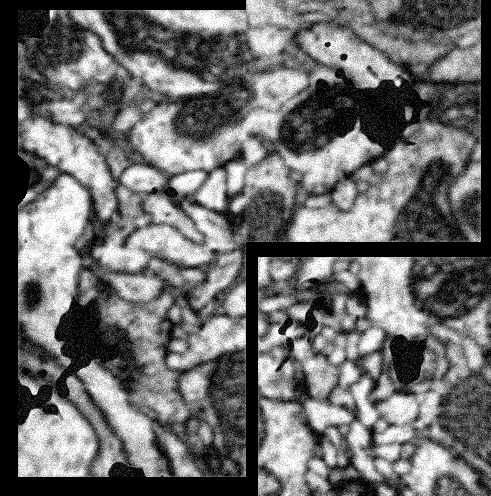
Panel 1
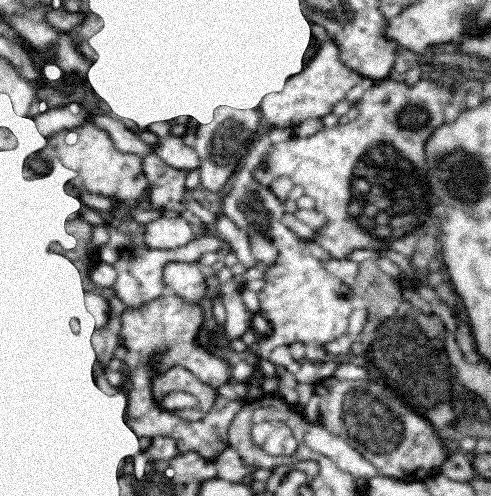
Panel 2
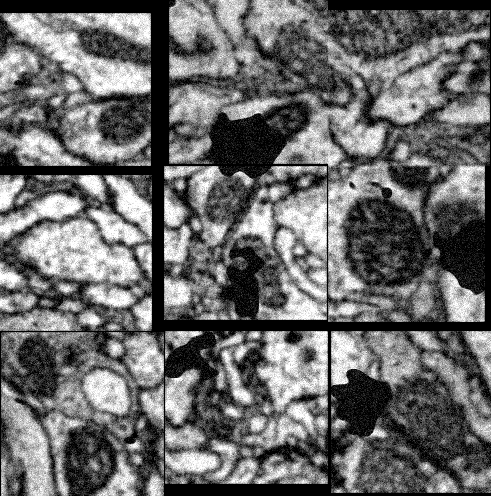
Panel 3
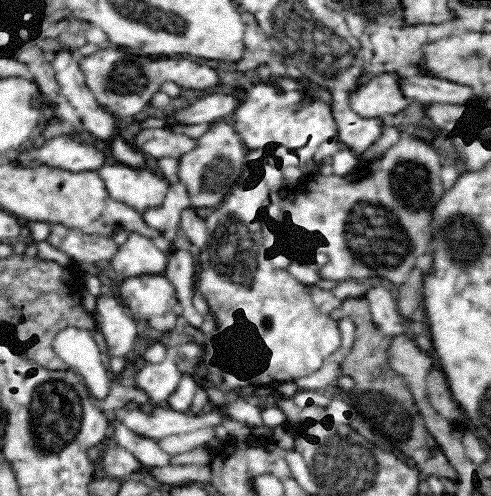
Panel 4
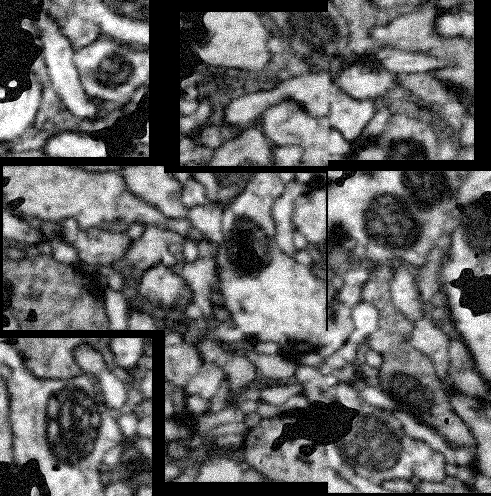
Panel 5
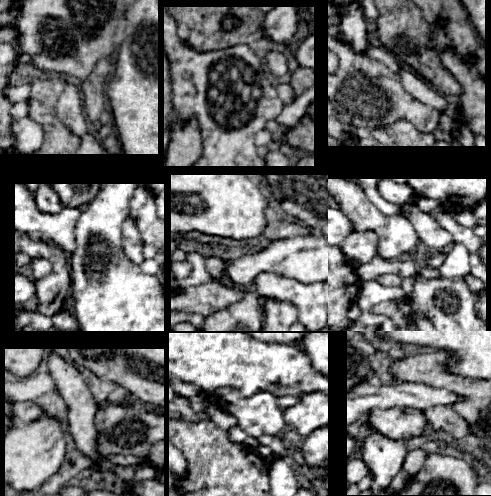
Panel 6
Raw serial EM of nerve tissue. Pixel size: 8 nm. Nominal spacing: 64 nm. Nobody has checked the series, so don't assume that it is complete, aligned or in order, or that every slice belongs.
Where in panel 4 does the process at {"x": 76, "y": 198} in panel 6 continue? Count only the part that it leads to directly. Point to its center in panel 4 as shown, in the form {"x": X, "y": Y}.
{"x": 208, "y": 187}

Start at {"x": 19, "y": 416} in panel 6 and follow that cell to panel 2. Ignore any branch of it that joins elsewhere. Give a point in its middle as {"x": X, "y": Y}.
{"x": 65, "y": 22}

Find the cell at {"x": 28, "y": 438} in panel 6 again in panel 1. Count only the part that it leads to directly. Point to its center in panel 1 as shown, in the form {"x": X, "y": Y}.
{"x": 42, "y": 281}

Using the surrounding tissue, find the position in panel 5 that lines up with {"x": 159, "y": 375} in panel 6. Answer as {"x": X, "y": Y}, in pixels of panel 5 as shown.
{"x": 140, "y": 17}

